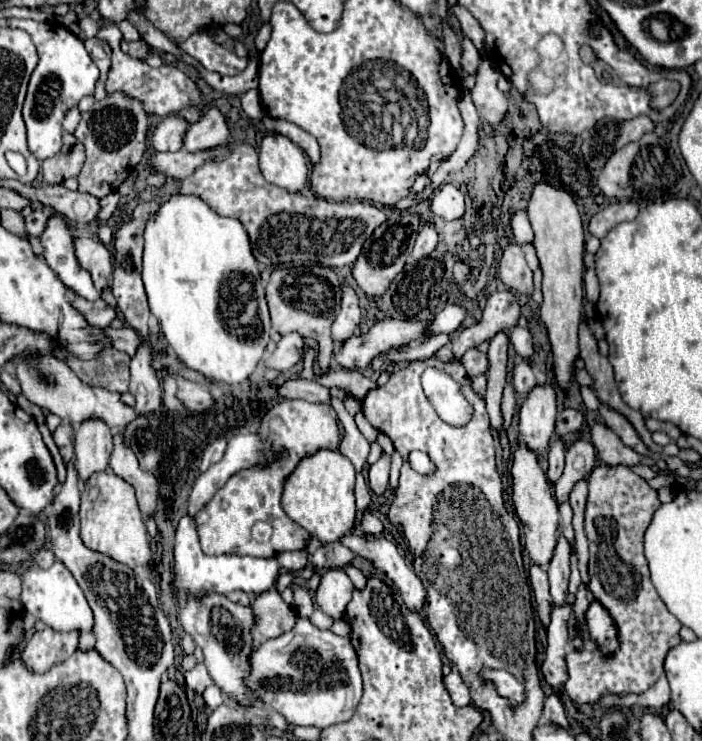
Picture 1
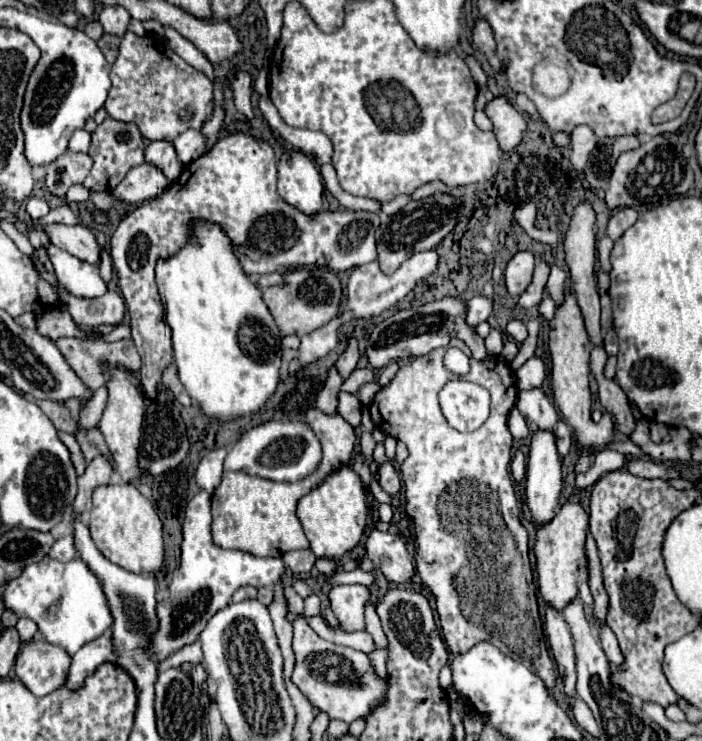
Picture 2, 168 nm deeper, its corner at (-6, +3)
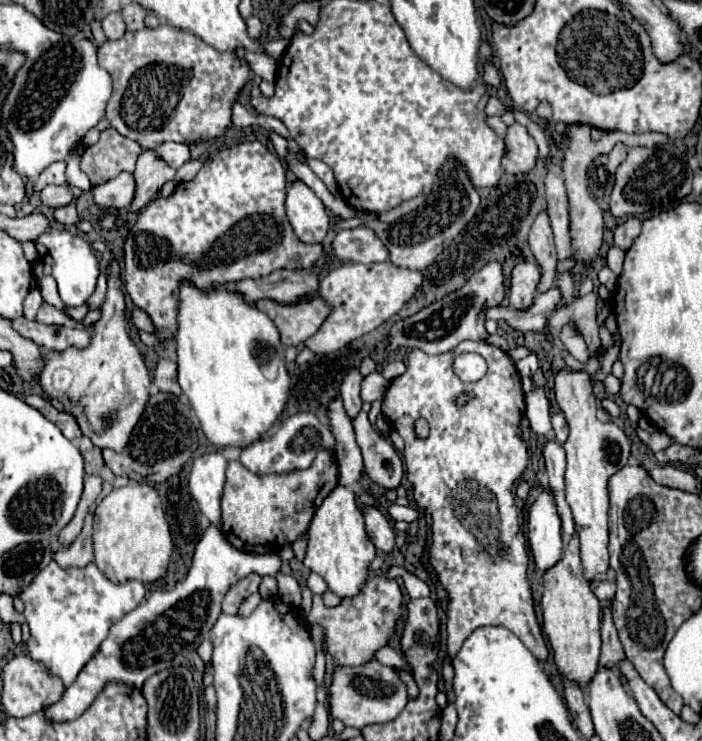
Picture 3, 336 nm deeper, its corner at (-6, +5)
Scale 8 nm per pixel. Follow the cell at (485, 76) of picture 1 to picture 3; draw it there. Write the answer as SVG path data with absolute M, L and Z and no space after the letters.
M514 124L508 128L506 146L508 146L508 152L502 160L502 166L508 174L514 174L514 176L528 174L536 166L538 146L524 126Z

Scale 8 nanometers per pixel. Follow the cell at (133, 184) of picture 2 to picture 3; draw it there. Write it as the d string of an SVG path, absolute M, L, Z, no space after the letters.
M124 172L112 180L108 180L106 184L94 186L92 194L94 194L94 202L98 208L102 210L122 210L128 208L132 198L134 198L134 190L136 190L136 182L134 176Z

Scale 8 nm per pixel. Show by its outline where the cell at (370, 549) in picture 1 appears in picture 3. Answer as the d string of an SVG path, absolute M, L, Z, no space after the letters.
M360 504L360 510L364 514L364 520L366 520L366 532L370 536L370 540L376 544L378 550L390 554L392 548L394 548L394 532L386 520L386 516L376 508L376 506L364 506Z

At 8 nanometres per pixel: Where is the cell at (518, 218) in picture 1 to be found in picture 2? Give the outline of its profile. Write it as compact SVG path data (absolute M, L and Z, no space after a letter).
M548 264L548 268L550 268L550 276L548 276L548 290L550 290L550 296L552 296L552 300L558 304L558 302L562 302L562 298L564 298L564 280L566 280L566 272L562 270L562 268L558 268L558 266L552 266L552 264Z

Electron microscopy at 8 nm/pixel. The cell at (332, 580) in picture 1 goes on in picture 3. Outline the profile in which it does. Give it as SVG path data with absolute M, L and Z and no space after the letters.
M374 576L366 582L362 594L354 598L344 598L340 606L326 608L318 594L312 596L312 610L306 616L310 624L320 624L326 634L328 652L336 666L362 666L374 660L374 654L386 646L396 630L396 622L402 616L402 590L396 580Z

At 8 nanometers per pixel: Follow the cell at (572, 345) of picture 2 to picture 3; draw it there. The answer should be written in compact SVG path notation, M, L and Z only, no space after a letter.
M590 358L584 364L584 370L562 370L556 376L556 402L570 426L570 436L564 442L566 500L574 514L584 578L588 582L592 582L598 574L608 572L608 478L622 470L630 460L630 440L626 438L624 430L620 430L614 422L600 422L596 418L596 398L592 392L590 376L598 370L598 366L600 362Z

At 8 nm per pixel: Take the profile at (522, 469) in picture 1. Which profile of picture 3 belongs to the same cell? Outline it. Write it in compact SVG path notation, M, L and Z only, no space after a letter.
M576 534L568 540L562 560L544 574L544 594L542 594L542 608L544 608L544 632L548 634L554 664L564 680L576 682L582 690L588 688L592 682L598 660L600 660L600 602L592 594L590 582L586 582L582 574L580 562L580 544Z

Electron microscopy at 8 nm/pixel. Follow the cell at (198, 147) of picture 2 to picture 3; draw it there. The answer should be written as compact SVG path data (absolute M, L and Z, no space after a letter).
M164 142L156 146L154 154L172 168L180 168L184 162L190 160L190 148L186 144L176 144L176 142Z

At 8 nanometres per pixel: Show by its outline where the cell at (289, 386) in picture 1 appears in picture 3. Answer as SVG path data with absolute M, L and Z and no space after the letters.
M360 412L352 424L370 480L384 490L398 488L404 478L404 464L394 444L372 428L366 412Z

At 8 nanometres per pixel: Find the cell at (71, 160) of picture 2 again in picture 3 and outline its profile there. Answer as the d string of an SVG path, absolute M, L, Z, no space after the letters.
M46 186L40 192L40 200L48 208L58 208L58 206L68 206L72 202L72 194L68 186Z

